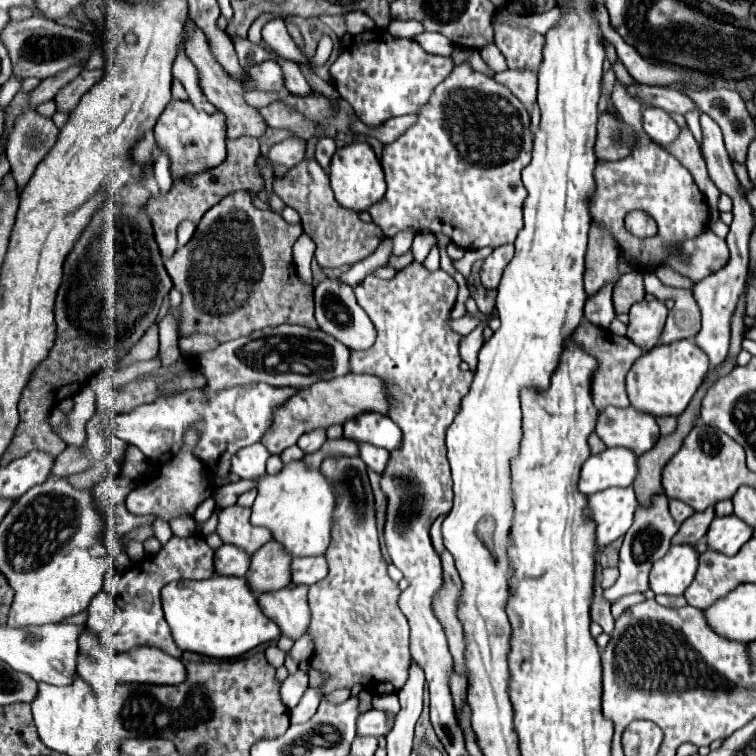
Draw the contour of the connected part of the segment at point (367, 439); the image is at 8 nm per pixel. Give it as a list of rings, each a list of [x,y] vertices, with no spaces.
[[[366,413],[356,417],[354,421],[344,423],[344,437],[358,443],[370,443],[374,447],[382,447],[386,451],[400,449],[402,445],[400,427],[392,419],[378,413]]]

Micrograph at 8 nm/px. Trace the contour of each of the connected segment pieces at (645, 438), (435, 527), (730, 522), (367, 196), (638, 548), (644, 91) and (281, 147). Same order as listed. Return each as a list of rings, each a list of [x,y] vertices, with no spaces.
[[[632,407],[604,409],[598,415],[596,433],[606,443],[606,447],[626,447],[636,455],[652,449],[660,437],[656,419]]]
[[[438,517],[438,519],[432,523],[432,527],[430,527],[430,539],[432,539],[432,545],[434,545],[434,549],[436,549],[438,553],[444,551],[444,543],[442,543],[442,537],[440,537],[440,525],[442,525],[442,521],[444,521],[444,517]]]
[[[736,515],[716,517],[706,533],[708,549],[724,555],[736,555],[740,547],[752,537],[752,531],[754,529],[748,523],[740,521]]]
[[[348,143],[346,147],[338,149],[332,157],[330,165],[330,185],[336,195],[336,201],[352,211],[368,211],[380,197],[384,197],[386,181],[384,181],[384,171],[380,169],[380,161],[374,155],[372,147],[368,143]]]
[[[666,495],[652,497],[652,503],[648,507],[638,505],[638,509],[634,513],[634,523],[626,531],[624,543],[622,543],[622,549],[620,549],[620,561],[618,561],[620,577],[610,589],[604,591],[604,597],[610,603],[614,603],[622,595],[644,593],[648,589],[648,573],[652,569],[652,563],[662,559],[668,553],[670,541],[676,535],[676,531],[678,531],[678,525],[672,521],[672,515],[668,513],[668,497]]]
[[[628,85],[626,87],[628,93],[640,103],[640,105],[648,105],[648,107],[660,107],[666,113],[688,113],[692,109],[696,109],[696,105],[692,105],[692,99],[686,97],[684,93],[670,89],[670,87],[650,87],[650,85]]]
[[[288,137],[282,143],[276,143],[268,157],[272,163],[282,163],[288,169],[292,169],[294,165],[298,165],[304,159],[304,151],[306,151],[306,141],[298,139],[298,137]]]

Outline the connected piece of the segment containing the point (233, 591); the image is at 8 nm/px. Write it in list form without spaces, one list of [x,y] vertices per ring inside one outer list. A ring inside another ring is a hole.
[[[212,575],[204,581],[172,581],[162,587],[162,609],[164,617],[170,625],[172,639],[182,651],[192,651],[198,655],[214,657],[214,659],[236,659],[254,649],[260,643],[268,643],[280,637],[280,629],[274,621],[264,617],[258,607],[258,597],[250,591],[248,581],[244,577],[222,577]]]

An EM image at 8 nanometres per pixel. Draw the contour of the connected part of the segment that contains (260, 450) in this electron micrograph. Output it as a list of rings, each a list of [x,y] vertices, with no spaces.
[[[262,443],[248,445],[232,457],[232,471],[240,475],[240,479],[258,479],[266,475],[268,457],[270,451]]]

